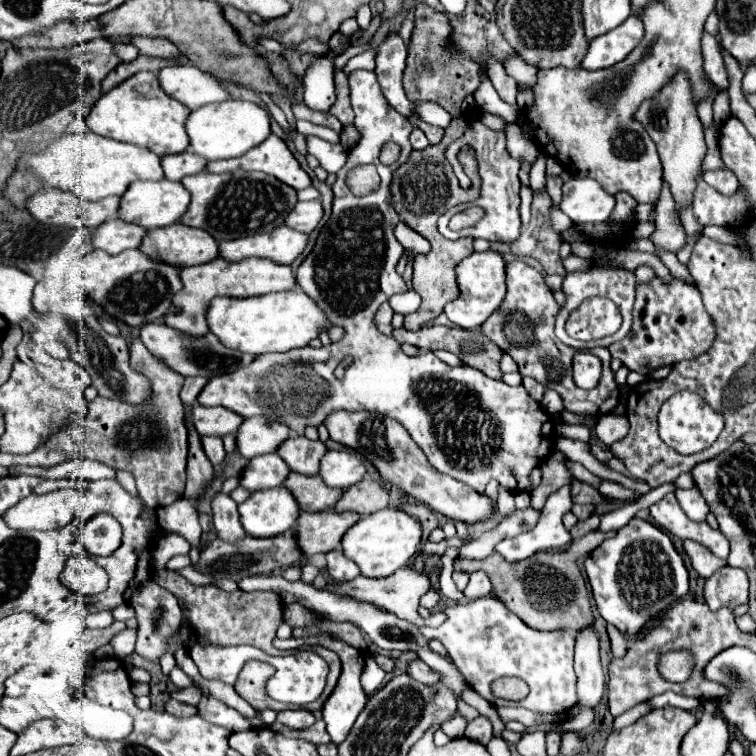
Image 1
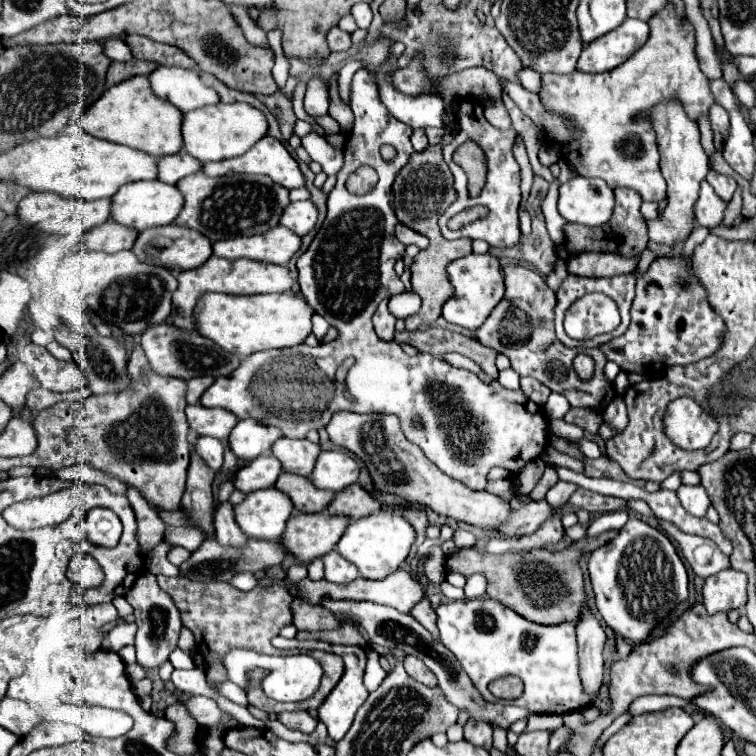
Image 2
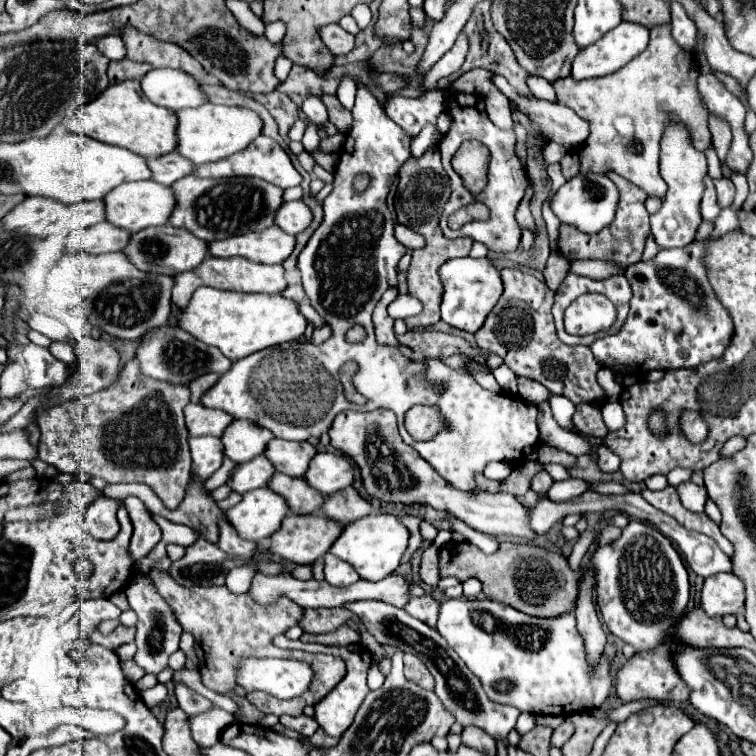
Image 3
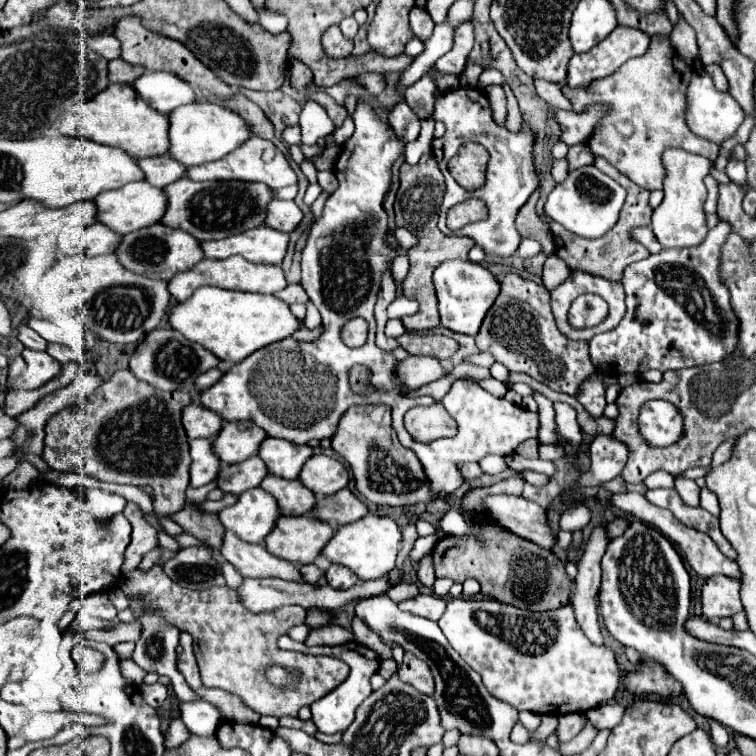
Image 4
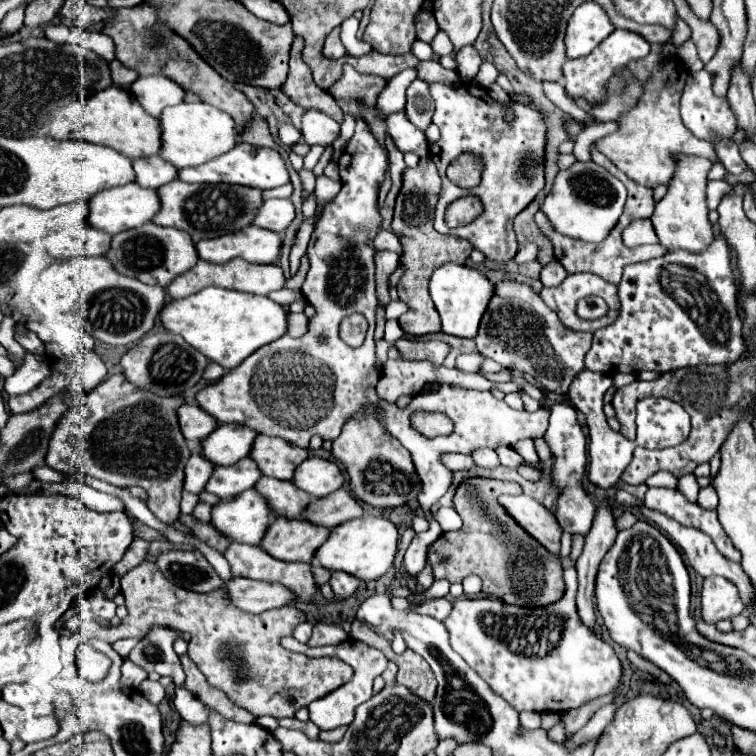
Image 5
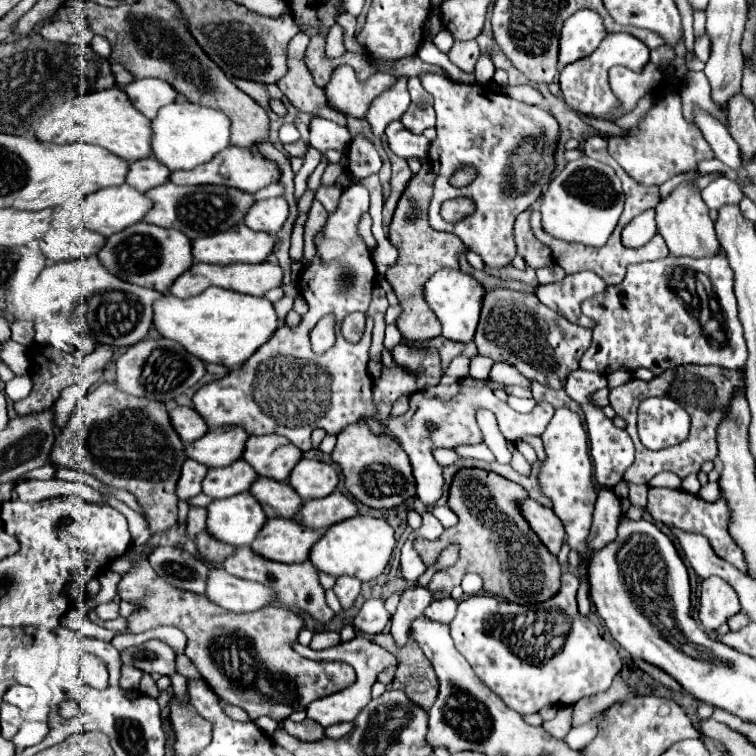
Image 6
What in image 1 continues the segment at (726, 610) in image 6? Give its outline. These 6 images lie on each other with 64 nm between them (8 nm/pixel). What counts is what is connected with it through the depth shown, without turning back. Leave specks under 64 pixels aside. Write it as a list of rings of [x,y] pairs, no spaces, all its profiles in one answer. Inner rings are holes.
[[[724,566],[704,584],[704,598],[712,610],[736,608],[748,602],[748,576],[740,568]]]

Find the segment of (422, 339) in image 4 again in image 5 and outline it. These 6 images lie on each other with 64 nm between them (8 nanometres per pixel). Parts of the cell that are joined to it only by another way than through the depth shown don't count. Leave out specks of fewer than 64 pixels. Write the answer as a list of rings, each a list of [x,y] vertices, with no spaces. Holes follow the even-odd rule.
[[[400,338],[400,340],[396,340],[394,346],[400,350],[400,354],[406,360],[432,360],[434,364],[442,364],[450,352],[450,346],[442,340]]]

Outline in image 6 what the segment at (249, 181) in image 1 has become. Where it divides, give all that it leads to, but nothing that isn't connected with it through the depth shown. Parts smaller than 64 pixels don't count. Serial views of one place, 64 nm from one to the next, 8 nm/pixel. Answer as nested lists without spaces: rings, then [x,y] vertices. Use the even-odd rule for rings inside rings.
[[[162,184],[160,188],[152,188],[152,192],[146,192],[154,200],[154,208],[150,214],[144,218],[148,224],[164,226],[164,228],[178,228],[184,232],[190,240],[202,238],[202,236],[212,236],[218,232],[224,232],[228,228],[234,228],[244,220],[248,210],[254,204],[254,196],[238,190],[238,188],[228,188],[228,186],[178,186],[178,184]]]

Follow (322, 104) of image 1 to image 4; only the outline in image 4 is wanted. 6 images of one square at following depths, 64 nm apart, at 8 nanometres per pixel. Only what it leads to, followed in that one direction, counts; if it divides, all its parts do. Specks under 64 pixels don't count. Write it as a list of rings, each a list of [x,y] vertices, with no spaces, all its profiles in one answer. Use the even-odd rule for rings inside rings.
[[[306,102],[300,114],[300,126],[302,126],[302,144],[314,146],[320,138],[326,138],[330,132],[334,132],[334,124],[328,118],[326,110],[320,108],[316,102]]]

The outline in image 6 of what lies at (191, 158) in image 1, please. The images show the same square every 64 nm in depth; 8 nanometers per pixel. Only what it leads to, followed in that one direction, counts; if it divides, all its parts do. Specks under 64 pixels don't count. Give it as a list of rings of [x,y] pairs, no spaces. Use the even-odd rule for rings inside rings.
[[[150,156],[150,158],[142,158],[130,164],[126,182],[132,184],[140,192],[148,192],[150,188],[156,188],[168,182],[168,178],[170,178],[170,170],[162,162],[158,162],[154,156]]]

